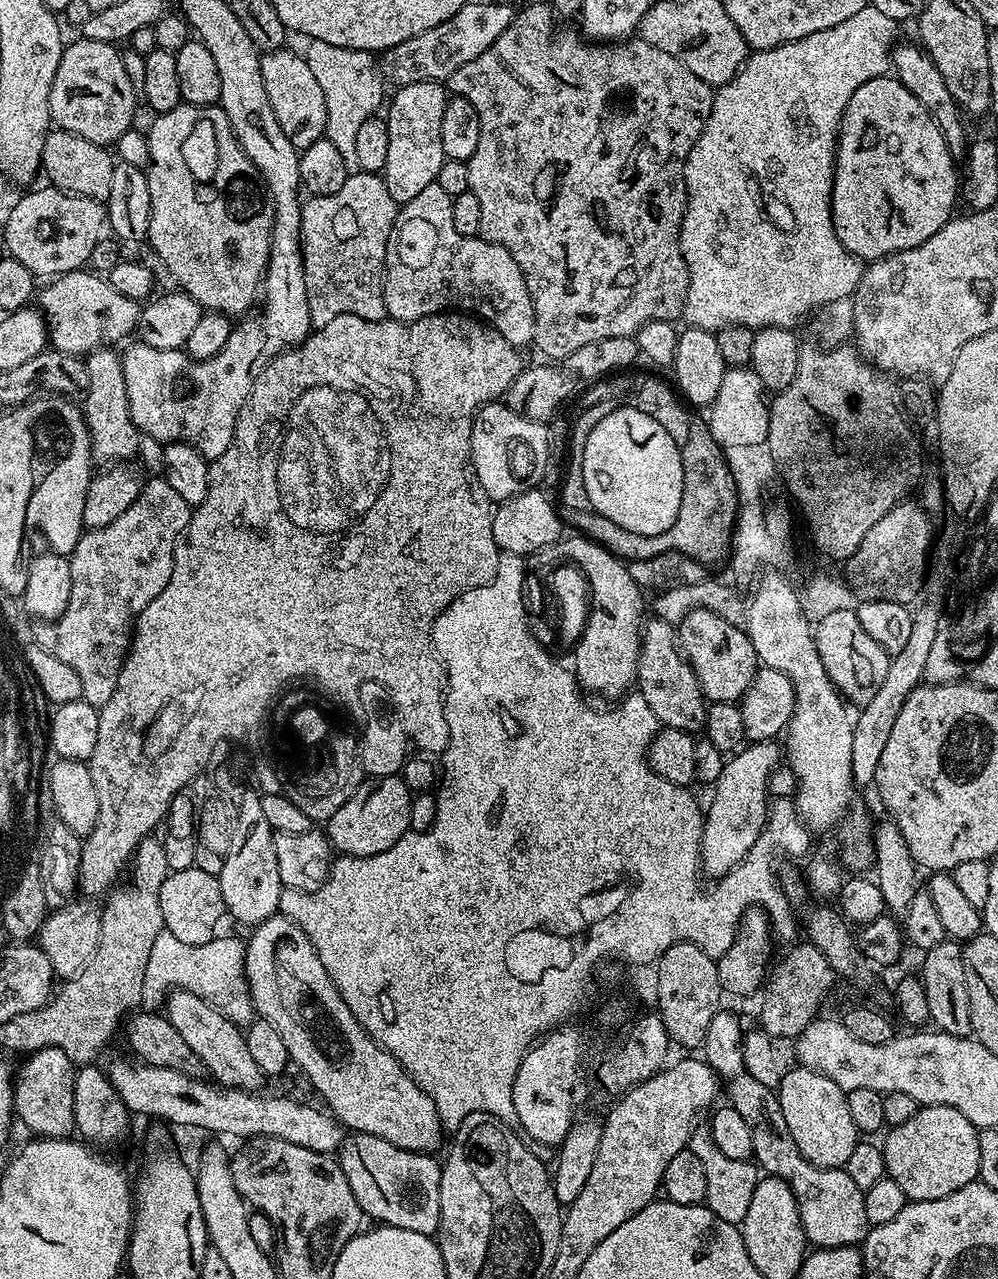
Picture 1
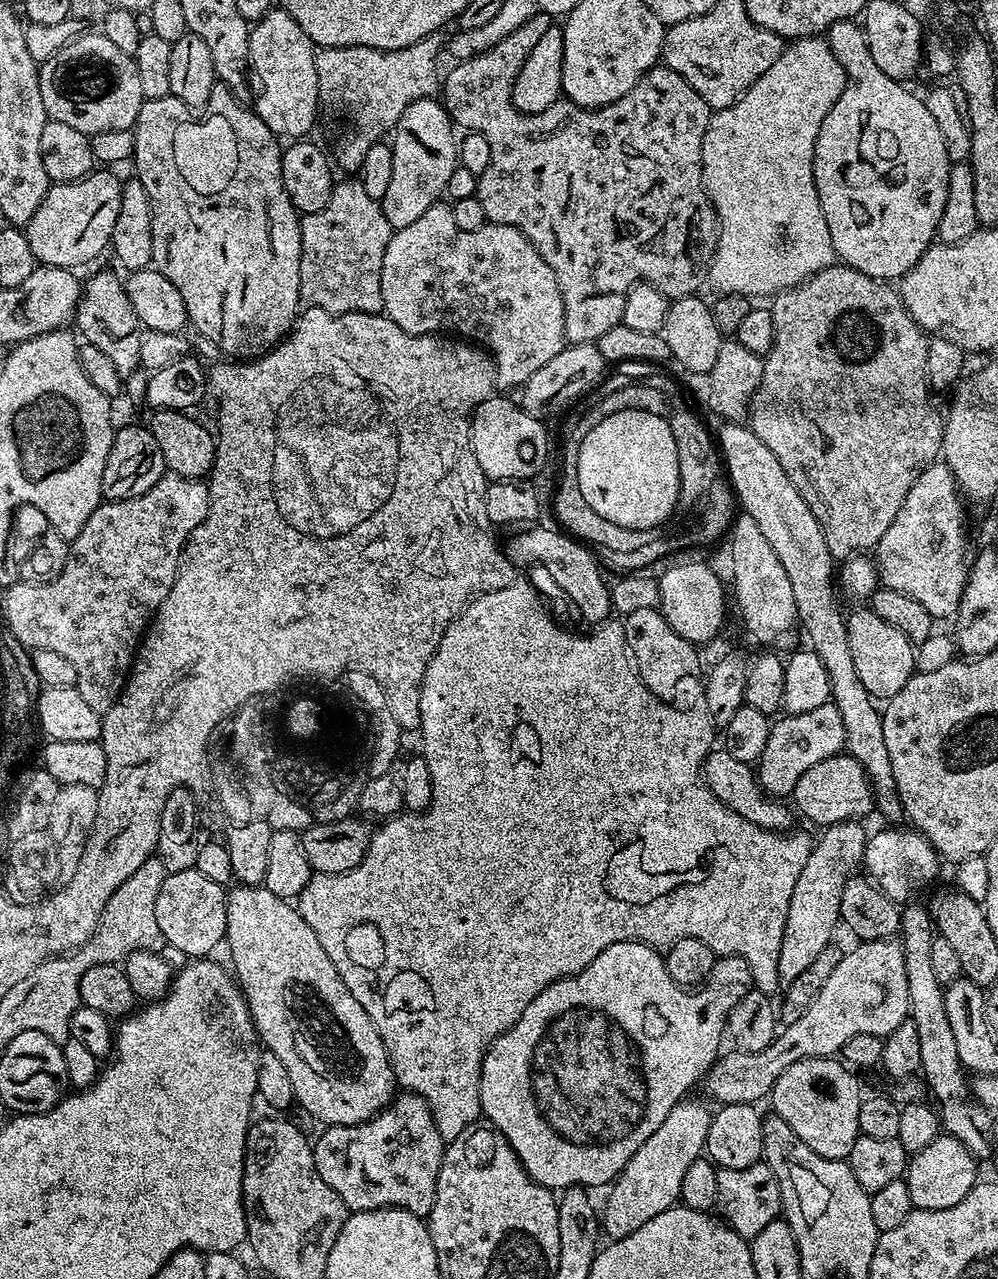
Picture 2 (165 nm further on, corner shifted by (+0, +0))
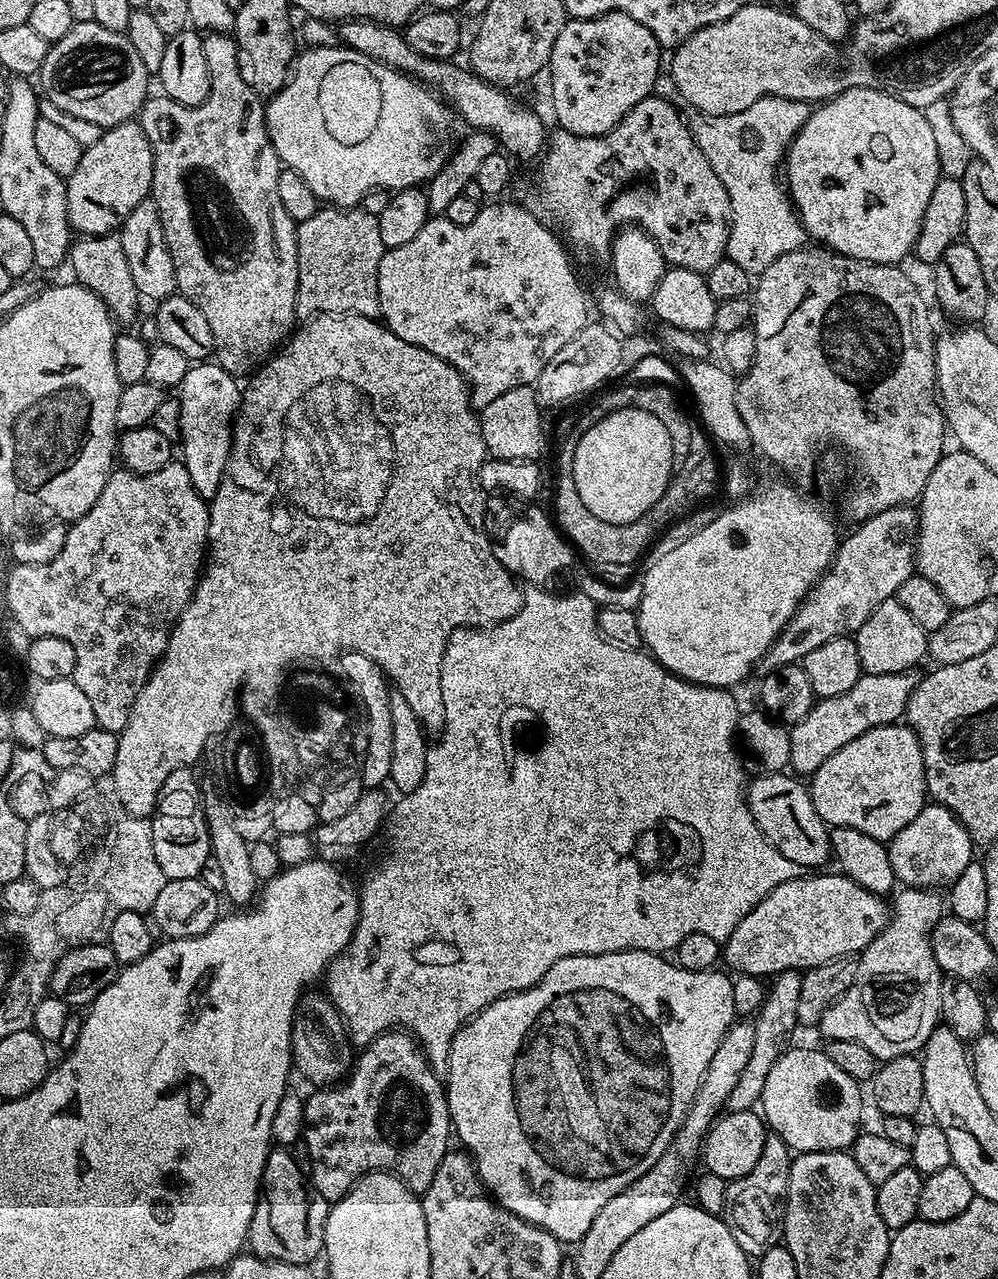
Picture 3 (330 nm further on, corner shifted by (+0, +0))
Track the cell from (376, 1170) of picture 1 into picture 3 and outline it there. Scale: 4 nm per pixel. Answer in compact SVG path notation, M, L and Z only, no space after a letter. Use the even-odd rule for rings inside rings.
M403 1030L384 1032L361 1052L364 1053L361 1056L359 1053L355 1057L354 1067L347 1079L341 1083L324 1086L319 1090L313 1091L316 1093L312 1097L309 1095L304 1101L304 1135L302 1144L303 1147L308 1147L309 1165L307 1164L307 1167L310 1169L312 1184L318 1190L318 1194L322 1194L324 1200L335 1202L343 1200L344 1195L351 1190L353 1184L361 1176L366 1176L369 1172L390 1172L393 1176L398 1177L409 1190L422 1194L430 1186L430 1182L434 1182L434 1174L438 1171L442 1158L450 1151L448 1139L451 1141L454 1136L452 1117L448 1115L448 1093L445 1081L429 1068L428 1057L425 1056L424 1050L420 1047L416 1037Z

